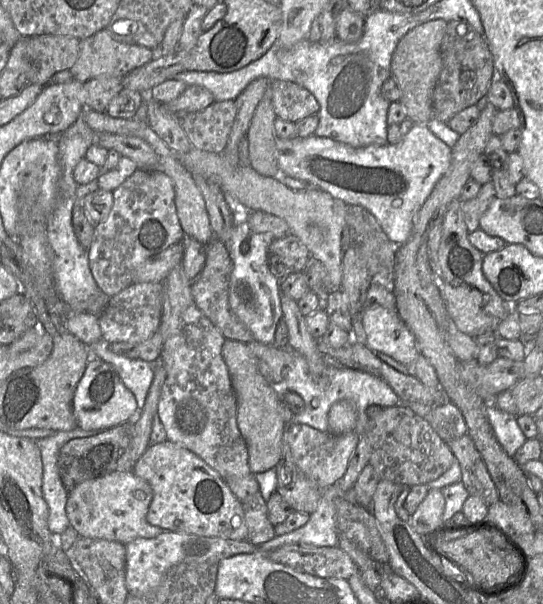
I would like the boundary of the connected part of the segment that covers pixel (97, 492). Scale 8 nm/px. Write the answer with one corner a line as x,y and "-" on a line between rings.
115,471
86,480
69,491
66,514
80,537
128,544
136,538
153,538
164,532
148,523
146,514
153,497
151,486
133,471

